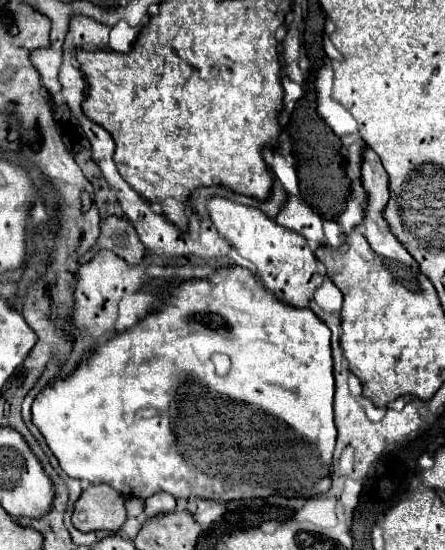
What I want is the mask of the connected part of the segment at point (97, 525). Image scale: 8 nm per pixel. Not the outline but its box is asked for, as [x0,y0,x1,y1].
[72,485,124,531]

